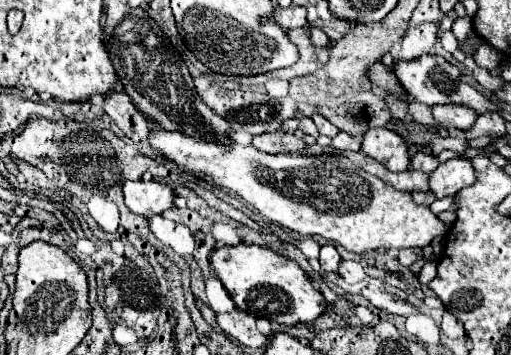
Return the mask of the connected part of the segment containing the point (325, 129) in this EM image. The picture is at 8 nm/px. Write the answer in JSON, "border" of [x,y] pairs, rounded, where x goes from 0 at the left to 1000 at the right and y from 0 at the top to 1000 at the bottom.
{"border":[[[613,321],[609,332],[613,332],[613,344],[616,344],[616,355],[620,355],[620,366],[624,366],[624,377],[628,377],[628,383],[656,389],[656,377],[663,372],[663,366],[659,366],[644,338],[636,338],[628,321]]]}

